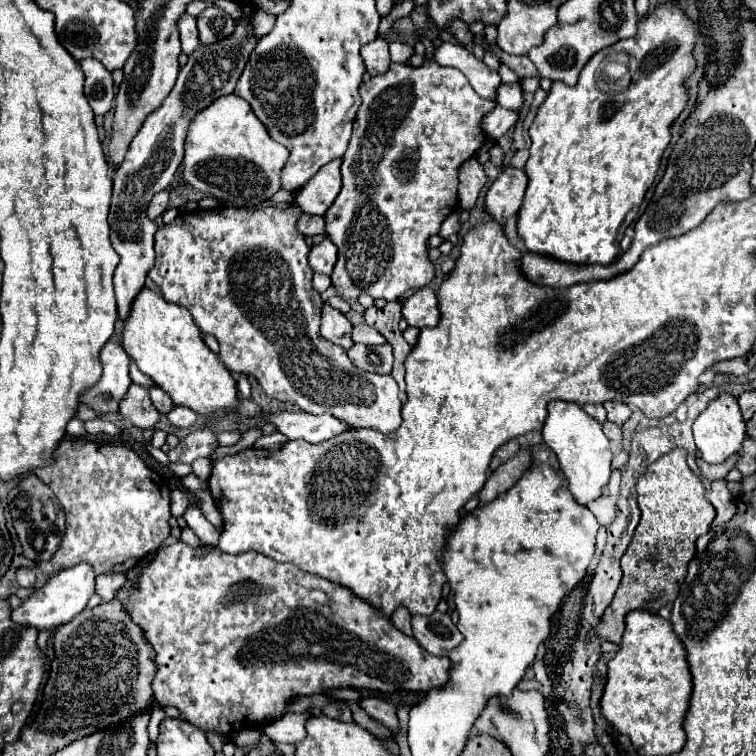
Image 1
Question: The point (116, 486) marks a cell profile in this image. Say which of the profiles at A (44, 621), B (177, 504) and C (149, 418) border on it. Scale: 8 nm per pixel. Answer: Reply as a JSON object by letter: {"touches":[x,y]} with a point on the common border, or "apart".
{"A":{"touches":[76,565]},"B":{"touches":[169,503]},"C":"apart"}

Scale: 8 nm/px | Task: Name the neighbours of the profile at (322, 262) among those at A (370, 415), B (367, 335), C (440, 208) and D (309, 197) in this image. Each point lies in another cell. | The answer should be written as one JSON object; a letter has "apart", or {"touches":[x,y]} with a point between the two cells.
{"A":{"touches":[308,261]},"B":"apart","C":{"touches":[336,253]},"D":"apart"}

